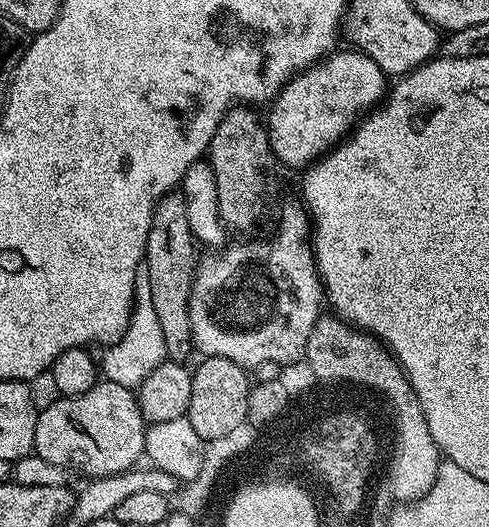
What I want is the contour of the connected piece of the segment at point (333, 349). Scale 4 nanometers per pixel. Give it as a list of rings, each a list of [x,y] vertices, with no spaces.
[[[321,315],[314,323],[314,331],[310,331],[310,339],[306,343],[304,361],[308,359],[312,360],[312,368],[321,377],[366,381],[389,392],[389,397],[393,397],[396,404],[397,416],[400,417],[399,452],[396,452],[392,471],[396,493],[400,497],[416,497],[417,494],[424,493],[435,473],[436,450],[433,449],[428,429],[425,428],[427,419],[418,395],[408,382],[400,362],[396,360],[396,354],[384,342],[363,329],[357,329],[355,325],[342,321],[335,315]]]

